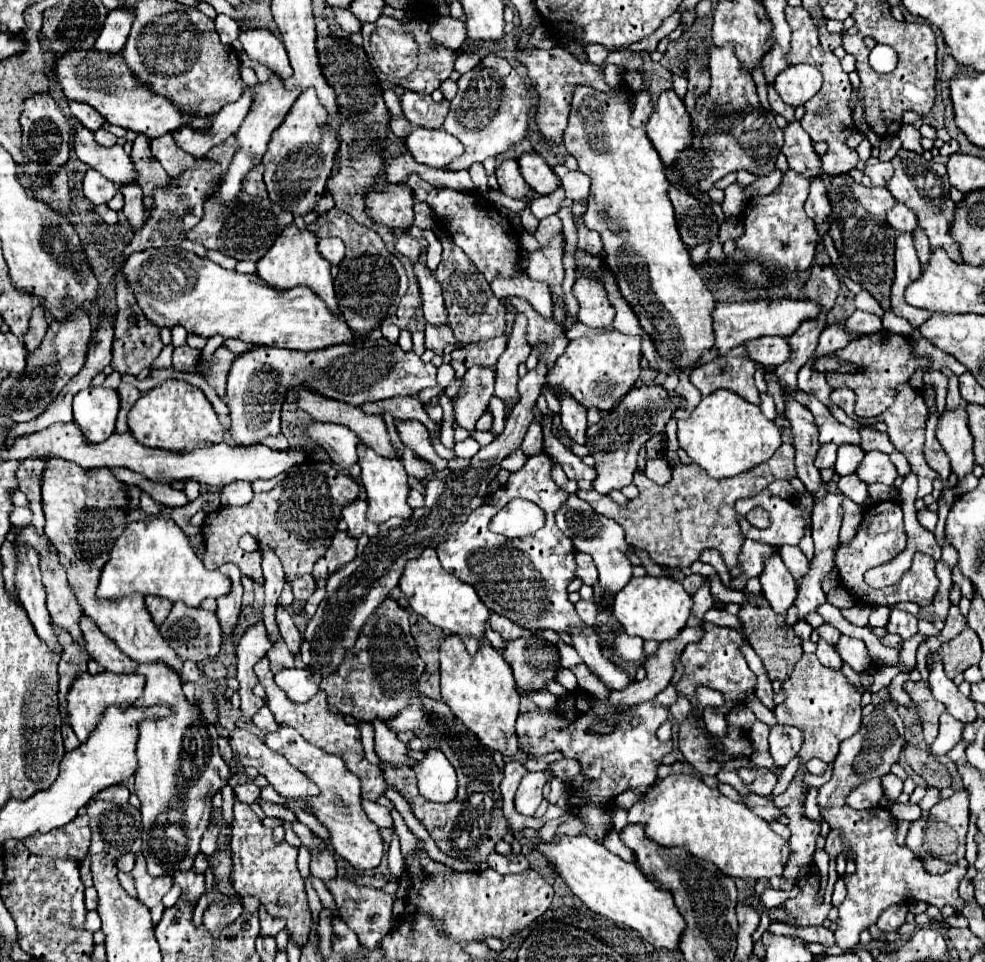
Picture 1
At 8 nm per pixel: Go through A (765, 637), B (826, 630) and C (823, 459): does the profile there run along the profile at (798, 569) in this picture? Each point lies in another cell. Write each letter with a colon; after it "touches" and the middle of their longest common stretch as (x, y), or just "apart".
A: apart
B: apart
C: apart

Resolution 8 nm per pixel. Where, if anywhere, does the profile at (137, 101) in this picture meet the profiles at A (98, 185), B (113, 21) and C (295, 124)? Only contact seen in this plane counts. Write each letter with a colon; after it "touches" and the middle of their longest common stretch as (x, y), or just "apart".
A: apart
B: touches (105, 52)
C: apart

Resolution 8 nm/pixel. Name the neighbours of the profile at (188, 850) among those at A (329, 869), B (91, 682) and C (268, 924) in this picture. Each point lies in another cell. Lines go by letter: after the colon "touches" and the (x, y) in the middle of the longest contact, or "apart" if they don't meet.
A: apart
B: touches (143, 687)
C: apart

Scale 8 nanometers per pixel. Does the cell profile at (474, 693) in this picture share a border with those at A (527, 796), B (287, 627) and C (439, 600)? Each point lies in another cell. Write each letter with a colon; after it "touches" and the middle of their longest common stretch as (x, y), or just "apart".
A: apart
B: apart
C: touches (465, 645)

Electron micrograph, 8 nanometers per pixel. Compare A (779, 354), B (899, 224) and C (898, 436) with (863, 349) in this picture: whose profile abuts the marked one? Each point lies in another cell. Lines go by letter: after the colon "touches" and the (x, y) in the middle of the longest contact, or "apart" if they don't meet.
A: apart
B: apart
C: touches (894, 398)

